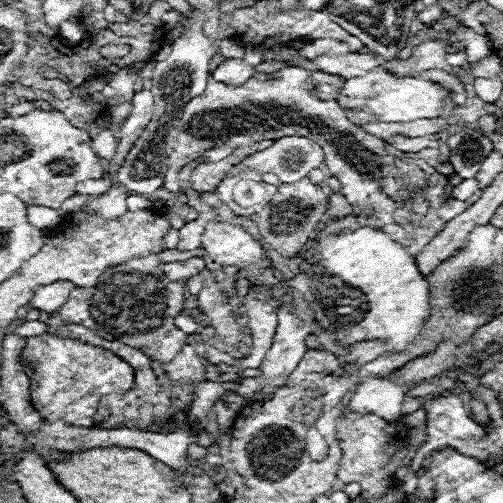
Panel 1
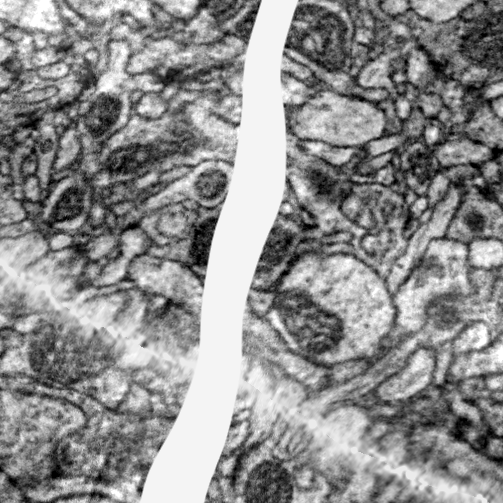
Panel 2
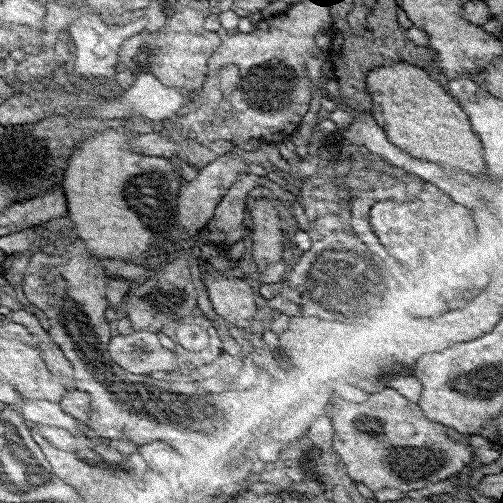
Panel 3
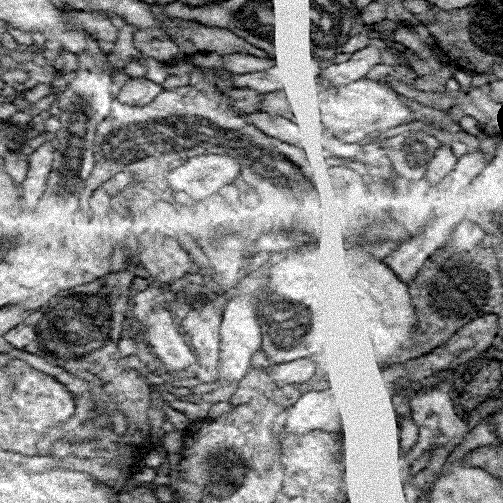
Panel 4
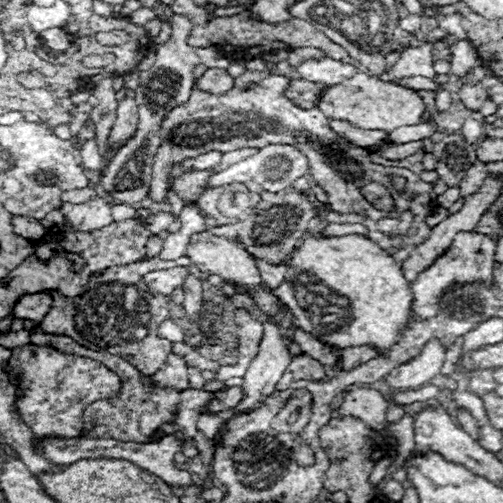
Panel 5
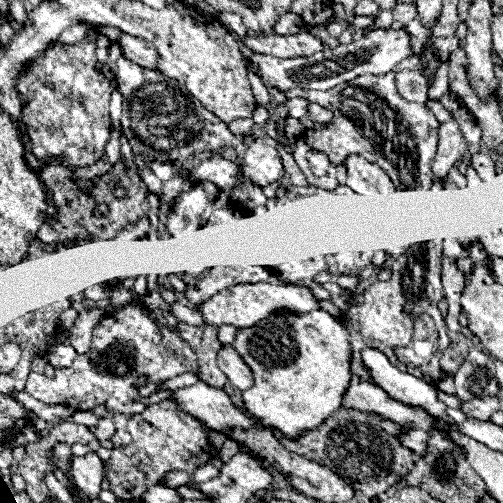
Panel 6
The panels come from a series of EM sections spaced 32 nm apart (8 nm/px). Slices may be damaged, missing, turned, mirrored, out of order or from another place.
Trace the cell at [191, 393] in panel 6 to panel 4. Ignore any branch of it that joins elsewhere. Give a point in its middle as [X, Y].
[316, 411]

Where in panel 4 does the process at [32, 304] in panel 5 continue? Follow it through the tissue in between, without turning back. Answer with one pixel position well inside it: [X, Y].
[11, 317]

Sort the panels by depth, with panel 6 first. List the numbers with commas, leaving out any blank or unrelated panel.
6, 4, 3, 1, 5, 2

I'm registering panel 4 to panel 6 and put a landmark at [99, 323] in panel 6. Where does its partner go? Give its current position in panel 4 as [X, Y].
[186, 470]

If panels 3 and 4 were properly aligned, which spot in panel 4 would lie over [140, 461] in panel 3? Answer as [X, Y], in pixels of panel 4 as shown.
[155, 79]

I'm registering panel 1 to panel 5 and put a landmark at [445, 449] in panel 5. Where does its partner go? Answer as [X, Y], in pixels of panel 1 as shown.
[459, 442]

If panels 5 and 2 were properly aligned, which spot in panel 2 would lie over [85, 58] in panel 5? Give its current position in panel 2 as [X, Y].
[27, 93]

